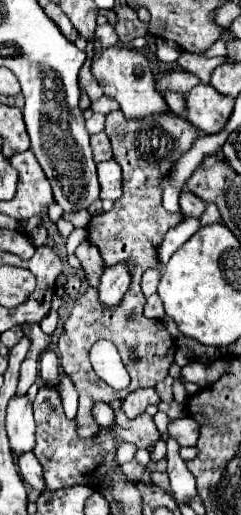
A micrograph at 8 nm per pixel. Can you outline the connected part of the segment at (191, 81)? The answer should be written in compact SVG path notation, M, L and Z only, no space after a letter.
M175 68L175 70L163 72L163 74L157 78L155 88L157 88L157 92L161 92L161 94L167 92L167 90L187 94L187 92L189 92L193 86L197 86L197 84L201 84L201 80L199 80L195 74Z

